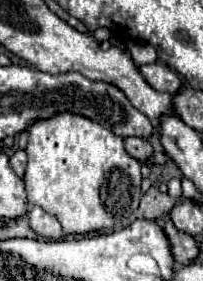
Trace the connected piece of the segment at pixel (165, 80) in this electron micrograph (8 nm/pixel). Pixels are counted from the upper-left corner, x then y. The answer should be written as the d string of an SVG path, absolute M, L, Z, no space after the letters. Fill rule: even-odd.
M161 62L139 66L139 72L141 72L141 76L145 78L145 82L147 82L149 86L153 86L157 92L175 94L175 92L181 88L179 76L177 76L169 66L165 66L165 64L161 64Z

